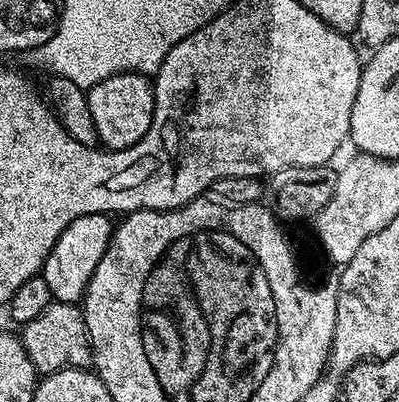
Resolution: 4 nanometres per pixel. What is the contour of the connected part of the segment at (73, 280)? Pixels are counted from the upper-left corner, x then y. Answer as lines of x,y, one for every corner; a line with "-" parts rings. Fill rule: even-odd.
90,214
73,220
73,224
69,224
69,228
61,232
41,271
41,277
45,284
49,284
49,292
54,301
78,303
82,299
93,272
97,272
97,264
101,264
101,256
105,256
111,246
111,221
106,214

